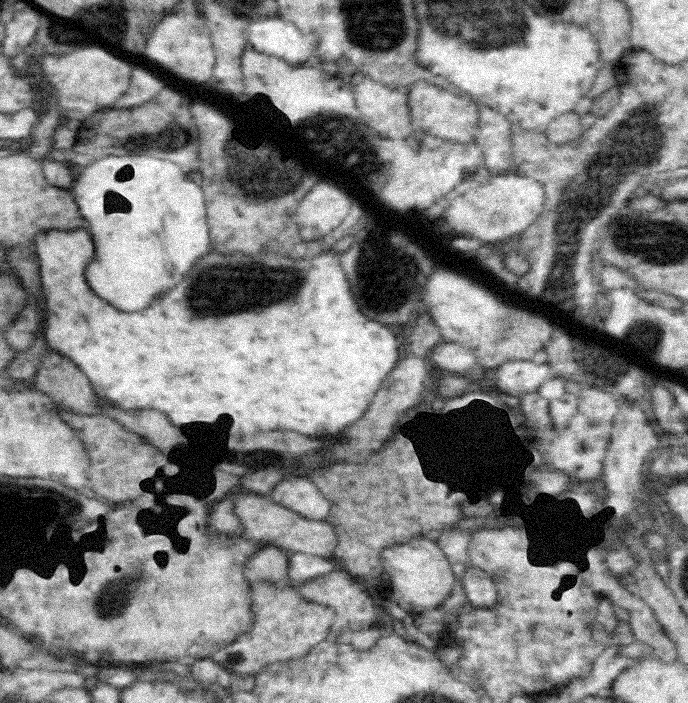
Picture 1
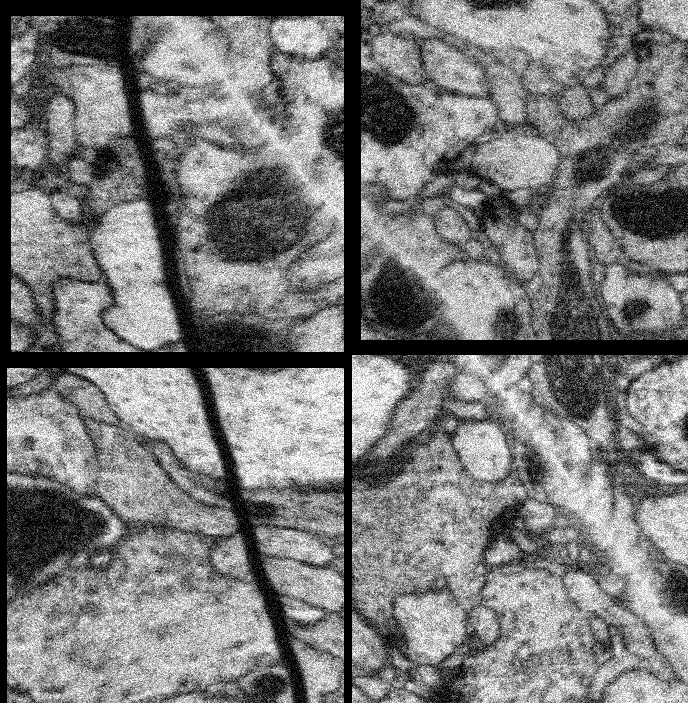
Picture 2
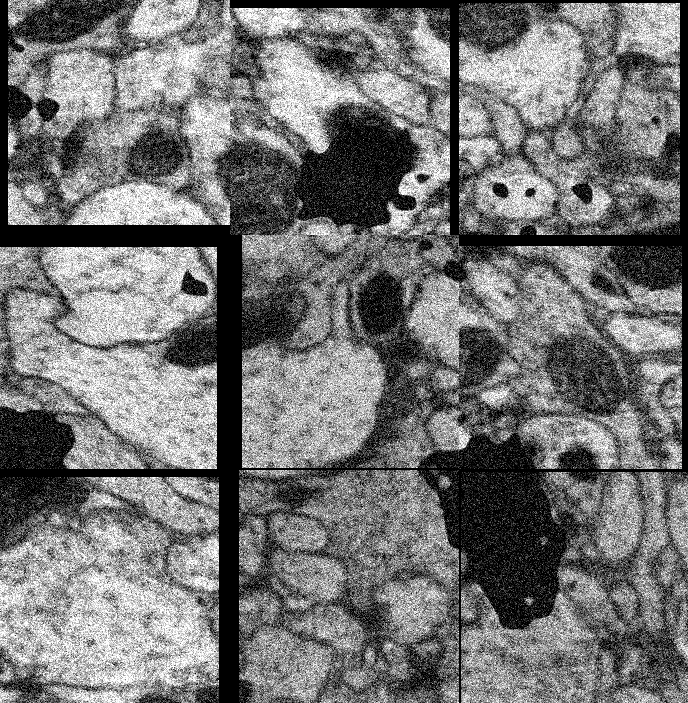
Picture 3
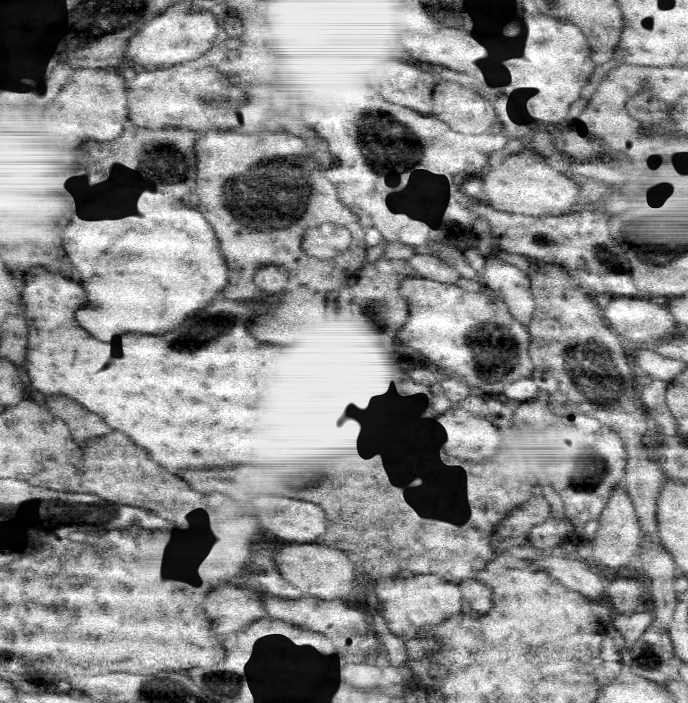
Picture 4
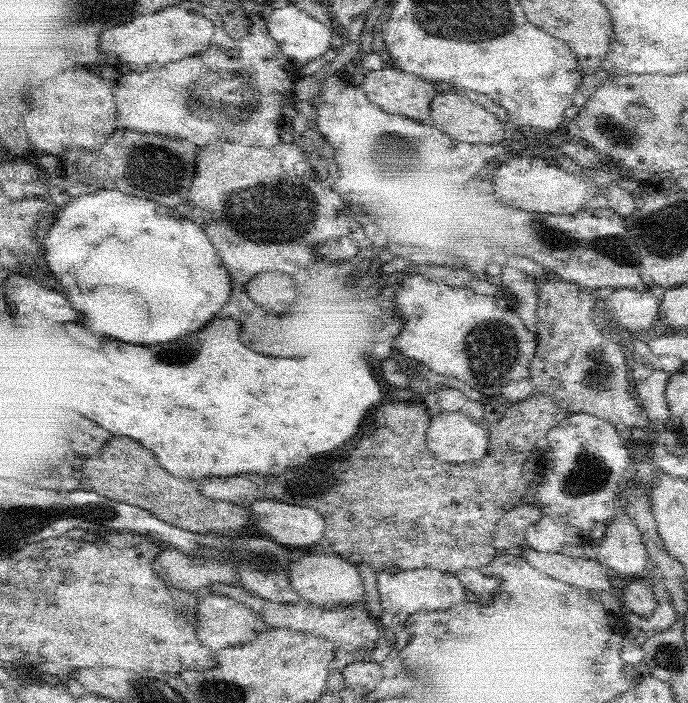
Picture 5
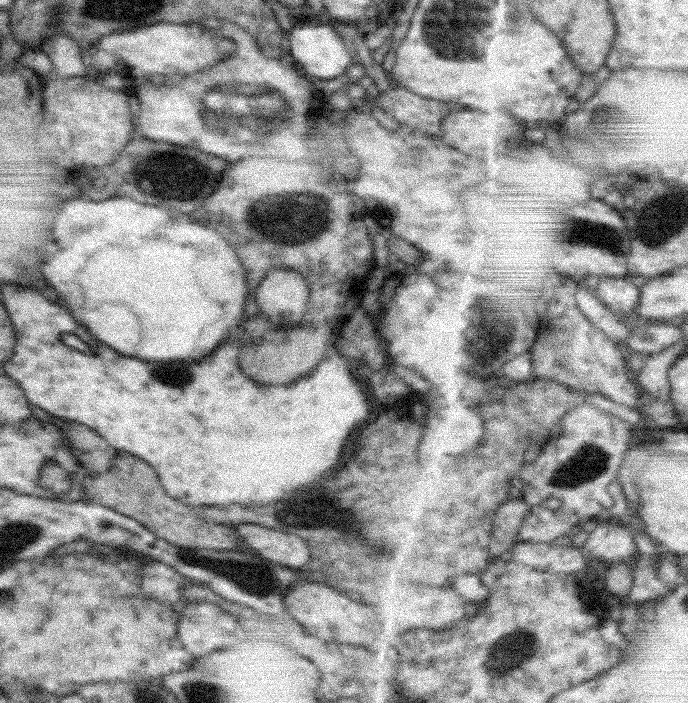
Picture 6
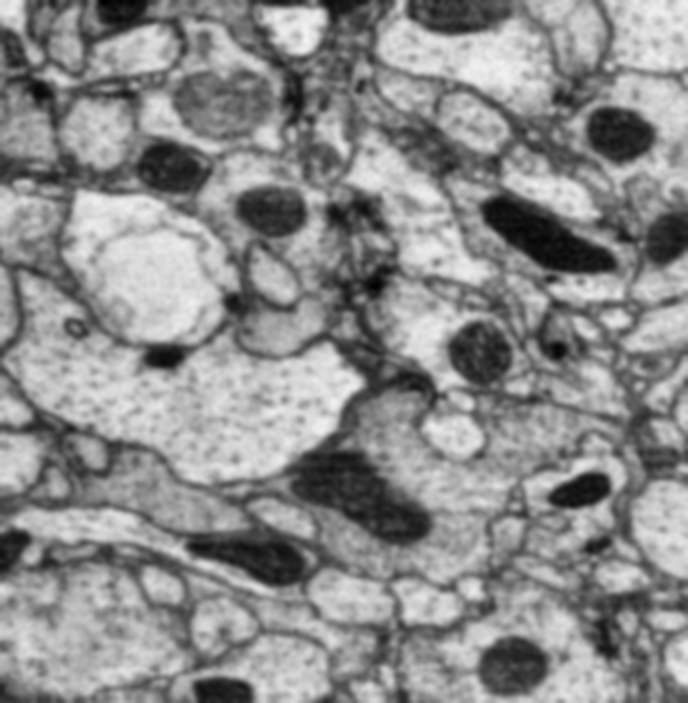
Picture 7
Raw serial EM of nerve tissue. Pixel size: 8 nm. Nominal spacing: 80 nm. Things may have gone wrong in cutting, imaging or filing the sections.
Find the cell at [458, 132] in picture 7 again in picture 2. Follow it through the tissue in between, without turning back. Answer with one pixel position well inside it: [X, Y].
[454, 71]

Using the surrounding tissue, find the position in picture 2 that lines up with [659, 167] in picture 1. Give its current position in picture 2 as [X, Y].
[664, 140]

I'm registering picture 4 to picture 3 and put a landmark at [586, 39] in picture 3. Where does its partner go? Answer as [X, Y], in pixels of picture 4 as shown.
[595, 38]

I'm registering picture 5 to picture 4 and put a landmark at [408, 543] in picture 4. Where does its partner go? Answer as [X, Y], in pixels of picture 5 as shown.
[405, 539]

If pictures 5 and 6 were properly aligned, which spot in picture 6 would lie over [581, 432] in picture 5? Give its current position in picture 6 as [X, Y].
[583, 417]

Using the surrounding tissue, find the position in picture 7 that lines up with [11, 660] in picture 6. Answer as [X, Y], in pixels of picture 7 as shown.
[22, 663]

